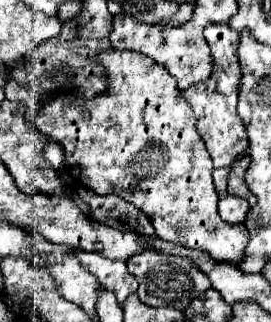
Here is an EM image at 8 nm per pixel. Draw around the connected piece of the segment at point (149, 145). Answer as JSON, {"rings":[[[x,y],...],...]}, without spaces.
{"rings":[[[103,51],[99,53],[99,59],[101,63],[105,65],[107,73],[109,73],[109,87],[105,93],[97,95],[95,99],[85,99],[83,105],[71,105],[71,99],[51,99],[49,103],[45,103],[37,115],[37,129],[49,137],[53,137],[63,149],[65,149],[65,165],[67,165],[67,171],[69,175],[83,183],[85,187],[89,187],[91,191],[95,191],[97,195],[119,195],[121,199],[127,199],[129,203],[133,203],[139,211],[143,211],[153,227],[155,227],[155,233],[157,237],[161,237],[163,241],[171,241],[175,245],[183,245],[183,247],[191,247],[191,249],[201,249],[201,251],[207,251],[215,261],[229,261],[229,263],[237,263],[243,259],[243,247],[247,245],[247,231],[245,231],[245,225],[229,225],[225,223],[219,213],[217,213],[217,201],[219,201],[219,195],[215,191],[215,185],[213,185],[213,177],[211,177],[211,171],[213,171],[213,163],[211,163],[211,157],[205,149],[205,143],[201,141],[201,137],[197,135],[197,129],[195,129],[195,117],[191,113],[191,107],[189,103],[181,97],[179,89],[177,89],[177,83],[175,79],[163,71],[161,65],[153,63],[153,59],[141,55],[141,53],[135,53],[135,51]]]}

